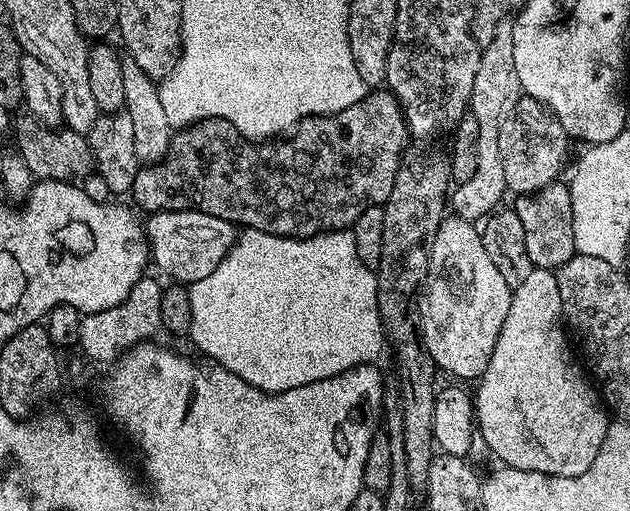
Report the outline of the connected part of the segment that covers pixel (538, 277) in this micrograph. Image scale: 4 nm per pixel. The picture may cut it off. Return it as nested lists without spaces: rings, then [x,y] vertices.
[[[534,267],[531,273],[527,273],[523,285],[513,288],[507,321],[503,321],[503,329],[499,329],[499,341],[495,341],[487,369],[475,383],[476,430],[489,446],[490,456],[494,460],[501,459],[497,461],[506,467],[555,477],[579,477],[579,473],[591,469],[599,445],[603,445],[603,437],[607,437],[610,412],[575,351],[573,356],[564,330],[557,276],[553,271]]]

